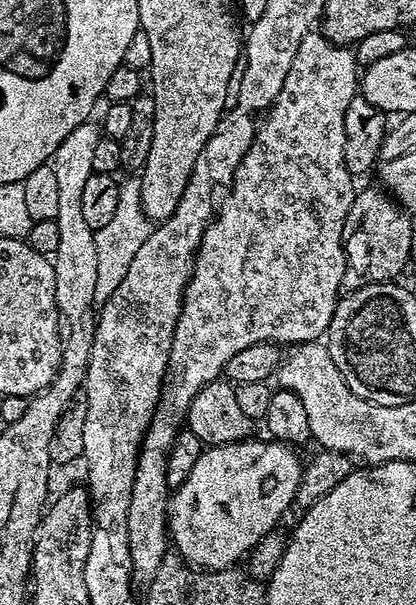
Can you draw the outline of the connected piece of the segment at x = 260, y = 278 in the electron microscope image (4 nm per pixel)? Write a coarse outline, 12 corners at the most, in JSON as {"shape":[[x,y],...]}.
{"shape":[[299,42],[185,287],[137,453],[134,585],[169,452],[247,346],[329,331],[355,178],[354,49]]}

